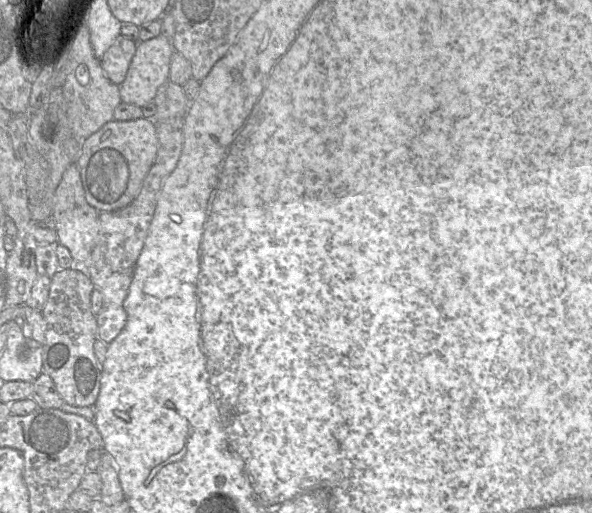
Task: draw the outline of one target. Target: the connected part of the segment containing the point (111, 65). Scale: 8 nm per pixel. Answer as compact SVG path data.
M120 35L100 59L105 74L113 83L120 85L125 80L136 48L136 41Z

